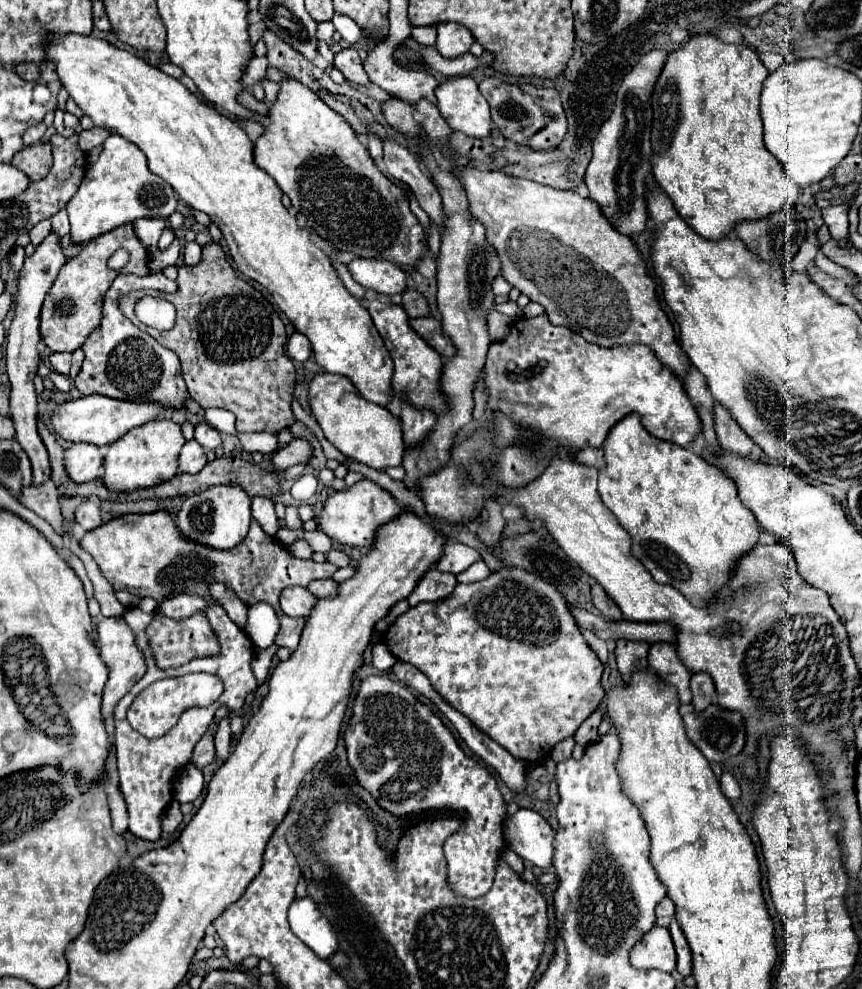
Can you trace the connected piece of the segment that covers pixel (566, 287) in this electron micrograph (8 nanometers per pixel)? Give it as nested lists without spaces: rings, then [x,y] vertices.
[[[464,167],[460,171],[454,169],[454,173],[468,193],[472,217],[486,225],[490,243],[498,249],[502,275],[512,287],[528,295],[530,301],[540,303],[554,325],[564,325],[582,335],[588,343],[600,347],[616,347],[624,343],[648,345],[662,365],[674,371],[680,381],[684,381],[690,359],[676,343],[670,321],[666,321],[666,313],[662,311],[656,297],[656,283],[646,273],[646,261],[636,249],[634,241],[618,233],[594,201],[580,197],[576,191],[558,191],[528,179],[506,177],[498,171]]]

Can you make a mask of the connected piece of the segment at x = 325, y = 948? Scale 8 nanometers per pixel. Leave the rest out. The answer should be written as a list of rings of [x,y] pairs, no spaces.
[[[308,895],[290,903],[288,923],[296,937],[324,961],[328,961],[338,951],[338,937],[332,925]]]

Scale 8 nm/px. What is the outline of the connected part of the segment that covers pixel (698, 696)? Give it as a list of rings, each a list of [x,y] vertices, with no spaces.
[[[692,673],[690,677],[690,687],[692,687],[692,705],[696,711],[706,709],[706,705],[712,703],[714,699],[714,681],[706,673]]]

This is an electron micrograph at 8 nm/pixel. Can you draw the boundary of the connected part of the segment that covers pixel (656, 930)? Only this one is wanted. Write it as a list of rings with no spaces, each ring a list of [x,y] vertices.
[[[654,925],[630,951],[630,963],[636,969],[672,971],[676,967],[676,951],[666,927]]]

